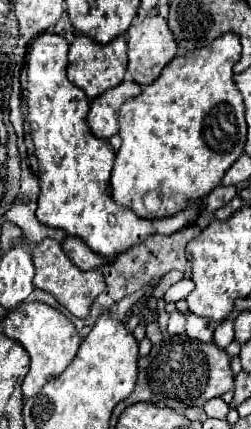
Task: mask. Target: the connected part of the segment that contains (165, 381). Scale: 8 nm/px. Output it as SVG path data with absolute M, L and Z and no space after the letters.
M186 334L168 336L160 344L154 344L148 354L146 374L148 386L152 390L152 400L176 412L182 412L190 406L204 406L206 400L222 396L234 388L230 356L216 344L190 340Z

